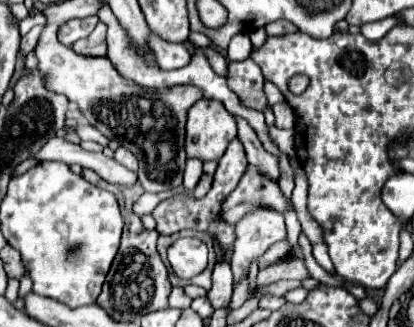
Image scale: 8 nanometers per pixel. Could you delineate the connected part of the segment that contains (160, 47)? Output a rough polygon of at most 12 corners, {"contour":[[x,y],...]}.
{"contour":[[154,32],[148,46],[162,70],[182,68],[190,62],[184,44],[166,42]]}

